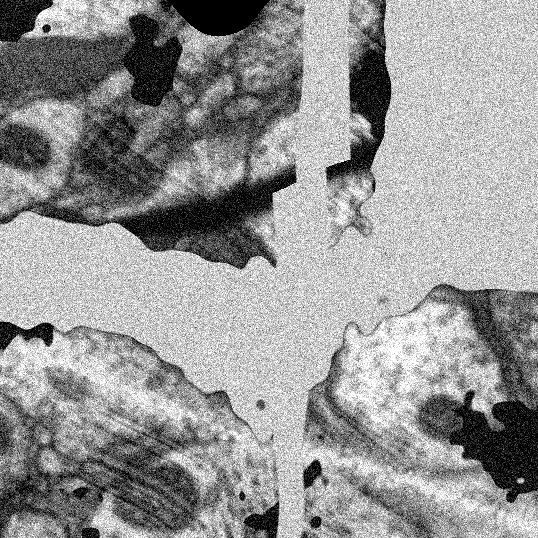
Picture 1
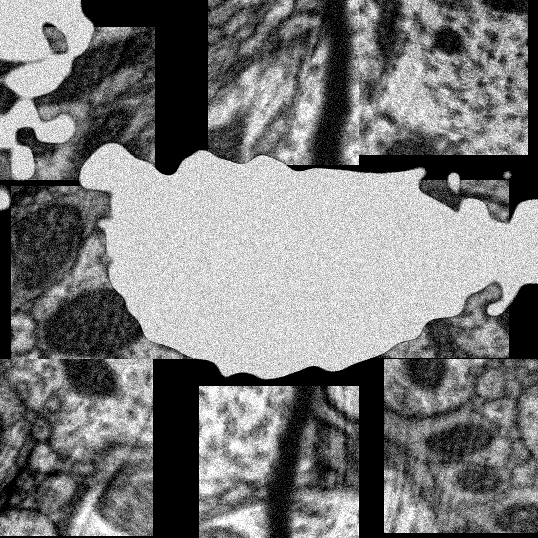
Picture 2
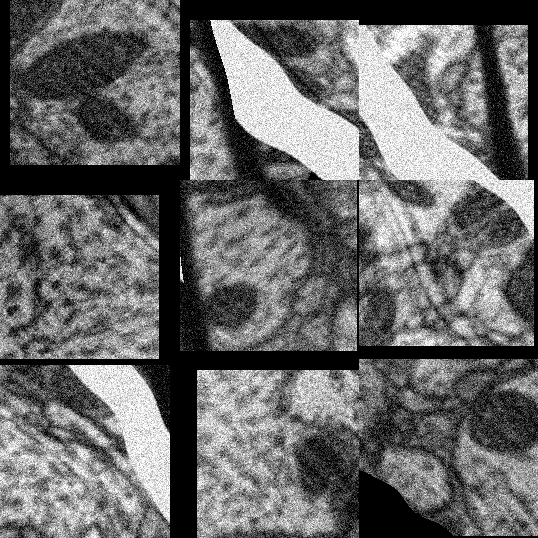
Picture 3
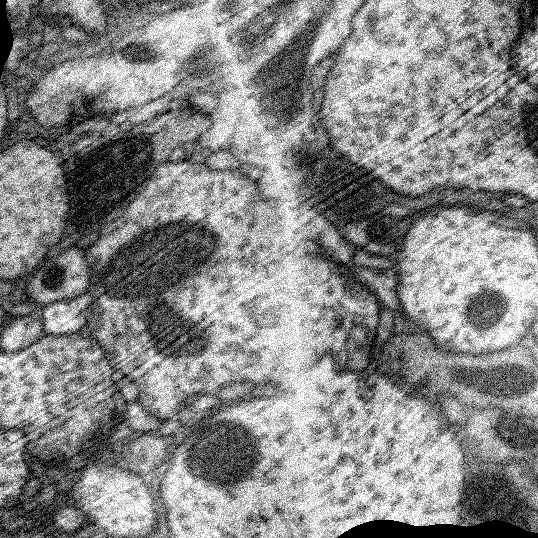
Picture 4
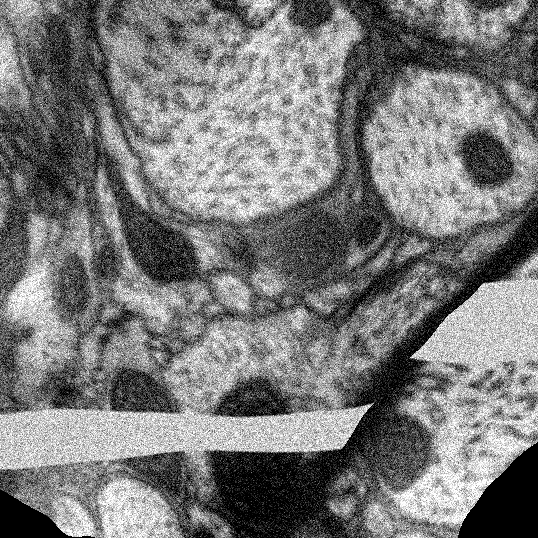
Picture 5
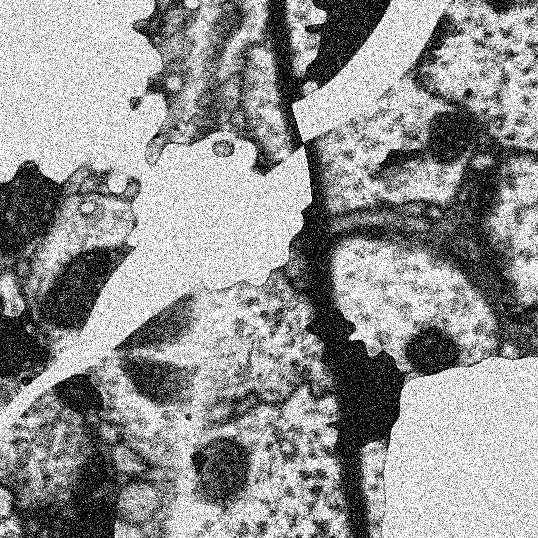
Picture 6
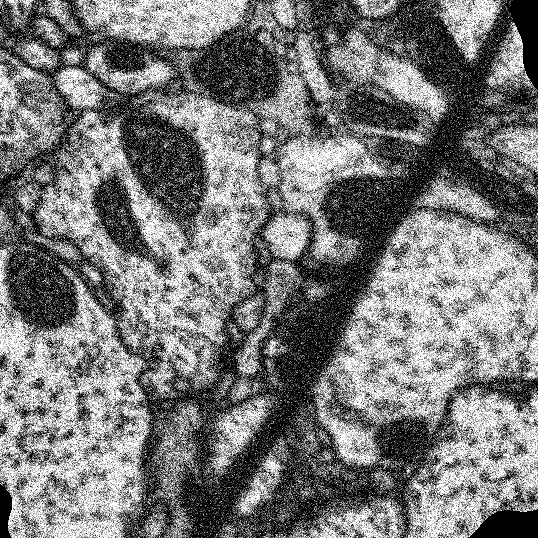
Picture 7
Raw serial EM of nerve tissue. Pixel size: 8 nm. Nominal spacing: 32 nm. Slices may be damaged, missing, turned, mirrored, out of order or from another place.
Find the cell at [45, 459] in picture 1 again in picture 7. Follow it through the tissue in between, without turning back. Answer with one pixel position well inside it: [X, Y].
[26, 199]

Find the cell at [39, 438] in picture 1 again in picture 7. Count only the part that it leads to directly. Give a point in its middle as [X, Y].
[46, 174]

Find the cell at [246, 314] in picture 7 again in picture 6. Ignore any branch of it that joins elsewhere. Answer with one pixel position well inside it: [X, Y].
[298, 268]

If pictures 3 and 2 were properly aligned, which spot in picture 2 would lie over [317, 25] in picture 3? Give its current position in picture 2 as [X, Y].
[493, 417]

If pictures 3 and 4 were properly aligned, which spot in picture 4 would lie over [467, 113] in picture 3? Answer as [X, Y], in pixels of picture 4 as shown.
[323, 111]

